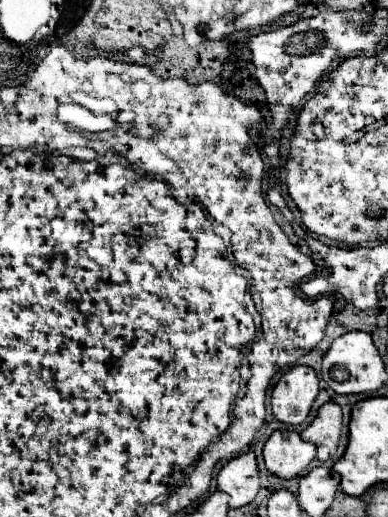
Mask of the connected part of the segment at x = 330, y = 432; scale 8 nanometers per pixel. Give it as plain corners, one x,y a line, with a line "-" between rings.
326,403
318,409
314,421
300,433
304,441
316,445
316,457
320,461
328,461
338,447
340,441
340,427
342,427
342,411
336,403

